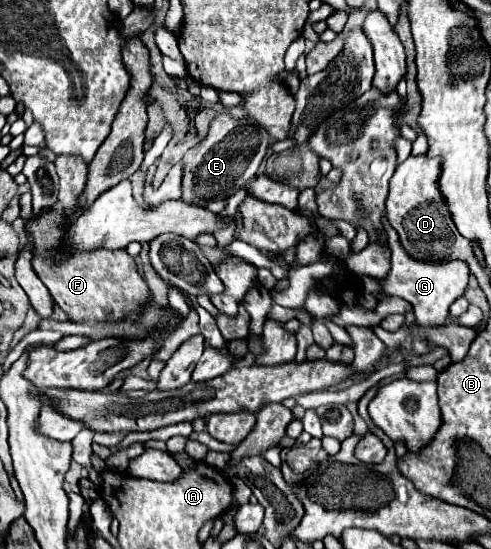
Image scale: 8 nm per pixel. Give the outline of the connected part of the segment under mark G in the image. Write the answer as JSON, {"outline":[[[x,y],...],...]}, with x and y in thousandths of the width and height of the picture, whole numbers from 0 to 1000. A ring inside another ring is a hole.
{"outline":[[[786,393],[780,395],[784,410],[788,410],[788,424],[792,424],[792,450],[796,450],[796,494],[784,505],[788,515],[780,515],[780,530],[821,541],[829,545],[841,563],[845,563],[845,588],[866,592],[866,596],[882,596],[882,592],[906,592],[910,577],[914,577],[914,556],[943,537],[947,523],[951,523],[951,508],[955,508],[955,483],[947,475],[853,475],[837,464],[829,464],[829,457],[821,454],[813,428],[804,424],[804,417],[788,406]]]}

